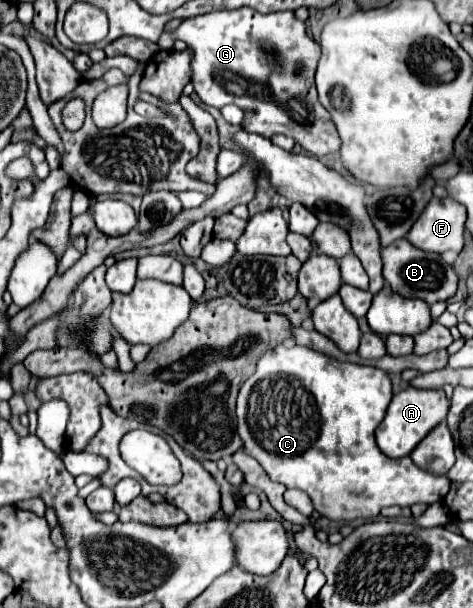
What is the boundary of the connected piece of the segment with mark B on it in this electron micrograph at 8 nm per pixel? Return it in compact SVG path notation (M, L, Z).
M401 238L391 246L383 248L381 258L383 258L383 278L389 282L393 292L405 298L419 298L425 300L427 304L435 304L449 300L457 290L457 274L453 272L453 268L439 254L429 254L419 248L413 248L413 244L409 244L407 238Z

